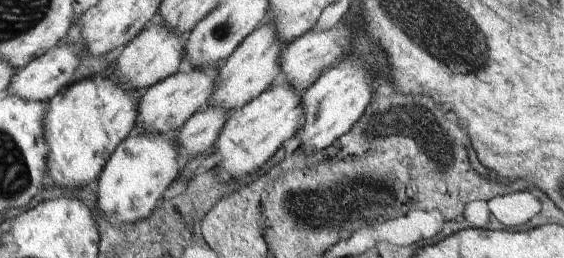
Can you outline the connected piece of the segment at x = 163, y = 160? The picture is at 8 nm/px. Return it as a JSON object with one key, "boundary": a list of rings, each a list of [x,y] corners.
{"boundary":[[[135,131],[119,144],[110,162],[99,175],[97,189],[98,210],[111,222],[113,227],[132,225],[151,217],[158,204],[158,198],[168,188],[168,184],[178,176],[178,153],[175,134],[142,134]]]}

